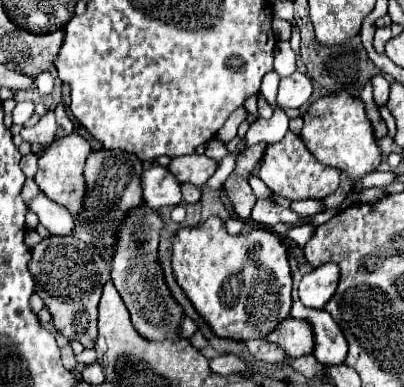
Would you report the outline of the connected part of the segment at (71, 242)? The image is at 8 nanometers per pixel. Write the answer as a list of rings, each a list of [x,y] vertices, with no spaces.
[[[48,236],[32,248],[30,274],[36,282],[36,294],[52,314],[54,328],[68,340],[78,340],[84,348],[94,348],[98,302],[102,286],[110,280],[110,266],[96,246],[74,236]]]

